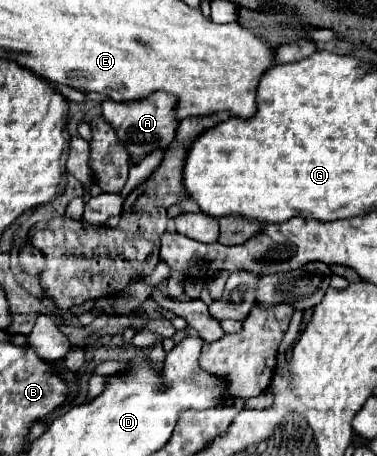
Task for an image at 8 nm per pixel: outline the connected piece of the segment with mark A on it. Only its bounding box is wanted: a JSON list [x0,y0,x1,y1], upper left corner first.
[101,91,179,157]

